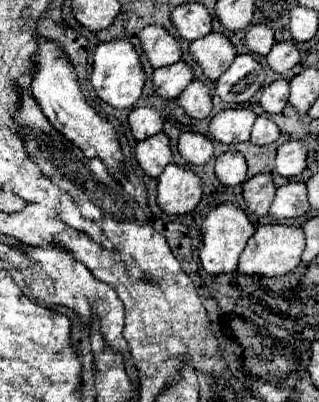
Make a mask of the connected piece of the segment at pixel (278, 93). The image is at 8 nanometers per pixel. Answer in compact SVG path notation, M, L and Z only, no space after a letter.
M288 81L270 83L260 97L260 107L264 113L280 113L288 101Z

